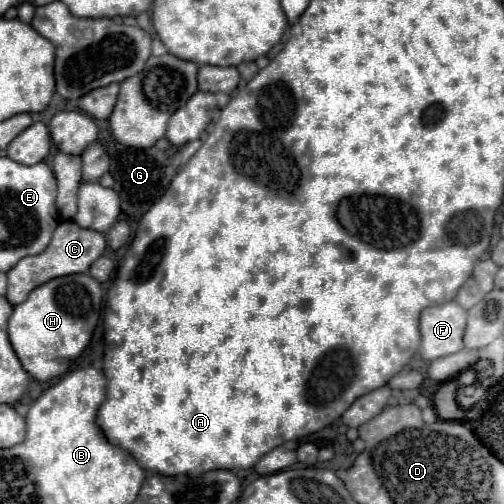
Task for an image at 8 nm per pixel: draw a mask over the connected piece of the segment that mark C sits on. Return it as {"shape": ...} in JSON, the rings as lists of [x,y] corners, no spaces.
{"shape":[[[73,221],[59,223],[59,227],[53,233],[53,239],[51,239],[49,247],[41,255],[21,259],[7,273],[7,279],[9,279],[9,285],[7,285],[7,301],[11,305],[19,305],[19,303],[23,303],[27,299],[27,295],[35,287],[47,283],[49,279],[63,277],[63,275],[71,275],[71,273],[85,273],[85,271],[89,271],[91,263],[95,259],[99,259],[103,255],[103,251],[105,251],[105,237],[103,237],[103,233],[91,231],[91,229],[83,229],[83,227],[75,225]]]}

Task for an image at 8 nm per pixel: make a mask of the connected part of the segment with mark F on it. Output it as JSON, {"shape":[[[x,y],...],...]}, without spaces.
{"shape":[[[455,301],[423,309],[419,319],[419,331],[421,331],[419,355],[425,361],[435,361],[439,357],[461,351],[465,321],[467,321],[467,311],[459,307]]]}

